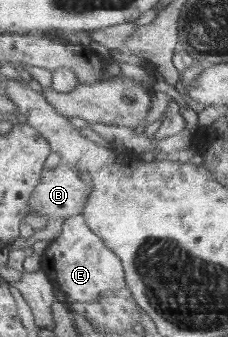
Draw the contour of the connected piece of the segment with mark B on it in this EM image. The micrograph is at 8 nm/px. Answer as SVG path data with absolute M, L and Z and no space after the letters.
M60 163L51 170L47 168L43 170L41 182L29 198L29 206L38 214L46 215L50 221L56 218L69 219L69 217L83 214L83 206L87 202L87 196L89 196L92 185L91 181L85 184L81 180L81 172L77 172L75 166Z

